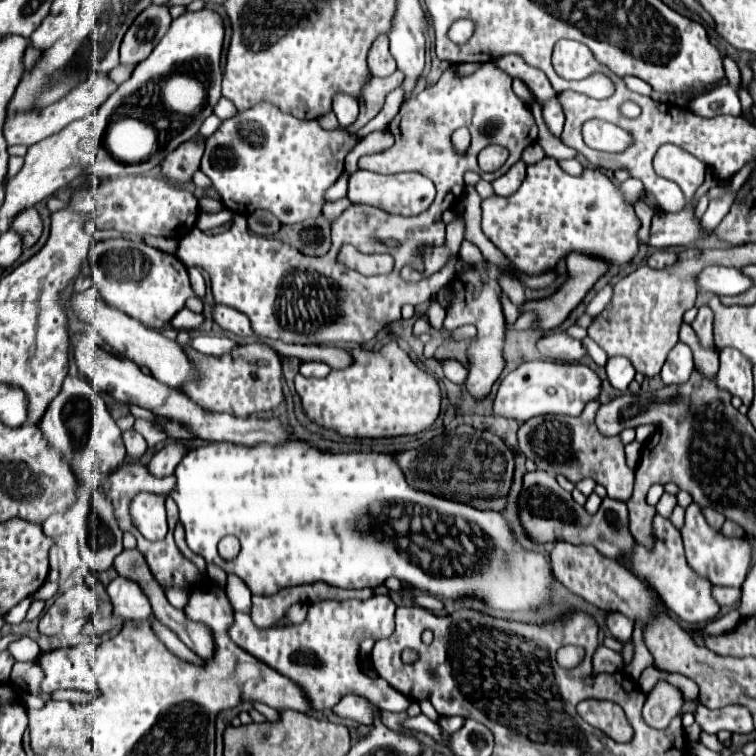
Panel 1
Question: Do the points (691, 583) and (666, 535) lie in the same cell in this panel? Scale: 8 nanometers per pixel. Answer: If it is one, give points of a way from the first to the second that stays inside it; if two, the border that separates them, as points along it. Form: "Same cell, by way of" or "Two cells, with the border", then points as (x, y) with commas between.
Same cell, by way of (672, 561)

